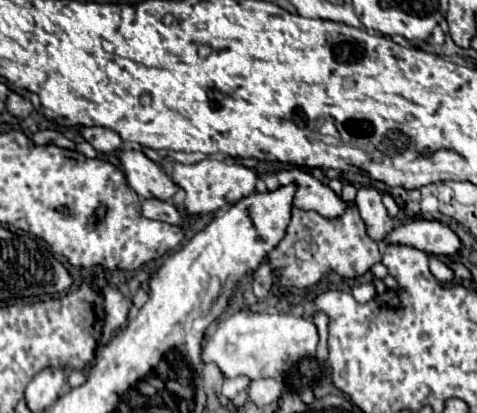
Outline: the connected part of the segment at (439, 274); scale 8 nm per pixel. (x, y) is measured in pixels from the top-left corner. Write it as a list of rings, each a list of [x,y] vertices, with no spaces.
[[[429,255],[429,269],[431,269],[431,273],[435,275],[437,281],[445,283],[445,281],[453,279],[453,271],[443,261],[439,261],[435,255]]]

